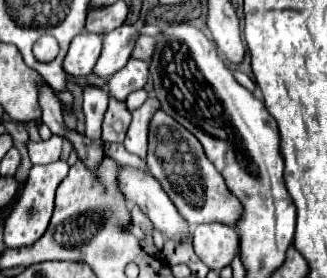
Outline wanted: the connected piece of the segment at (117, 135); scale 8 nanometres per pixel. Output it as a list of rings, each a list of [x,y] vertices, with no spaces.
[[[109,100],[109,108],[103,120],[103,142],[121,144],[125,140],[129,124],[131,124],[131,112],[125,108],[125,104]]]

